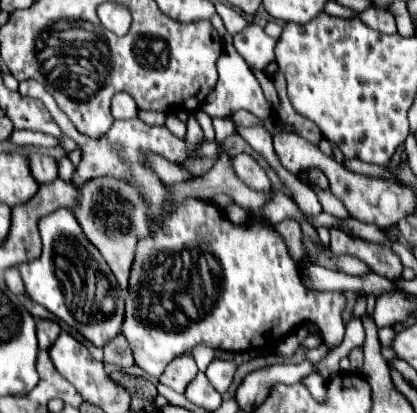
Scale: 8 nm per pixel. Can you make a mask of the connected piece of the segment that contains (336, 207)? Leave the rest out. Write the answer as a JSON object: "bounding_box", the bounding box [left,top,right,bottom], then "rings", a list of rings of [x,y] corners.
{"bounding_box":[314,187,350,219],"rings":[[[314,187],[314,191],[316,191],[316,195],[318,195],[318,199],[320,199],[326,213],[330,213],[330,215],[334,215],[338,219],[348,219],[350,217],[344,203],[340,199],[336,199],[330,191],[322,191],[322,189],[316,189],[316,187]]]}

